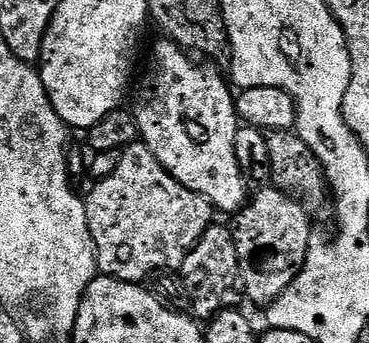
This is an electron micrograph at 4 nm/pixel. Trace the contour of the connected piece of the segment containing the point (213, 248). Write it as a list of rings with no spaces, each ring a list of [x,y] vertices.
[[[213,225],[207,230],[199,238],[189,257],[185,257],[181,274],[183,274],[183,287],[191,298],[190,310],[196,316],[214,317],[223,311],[234,311],[244,306],[242,303],[245,303],[247,290],[245,281],[241,277],[241,261],[237,257],[235,233],[230,226]]]

